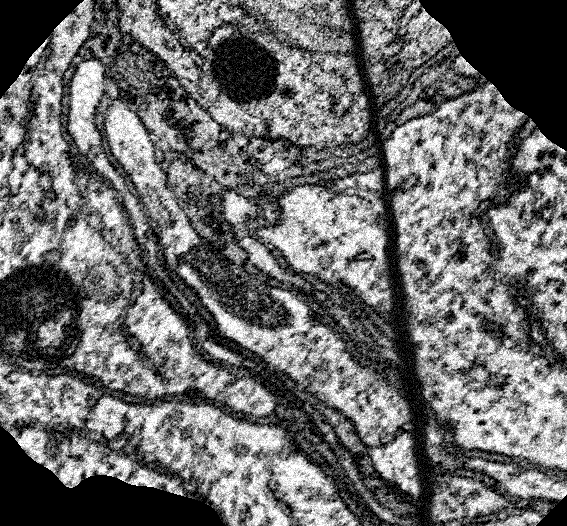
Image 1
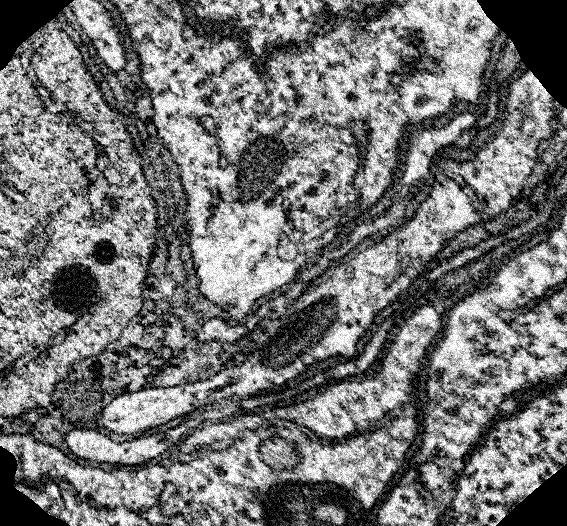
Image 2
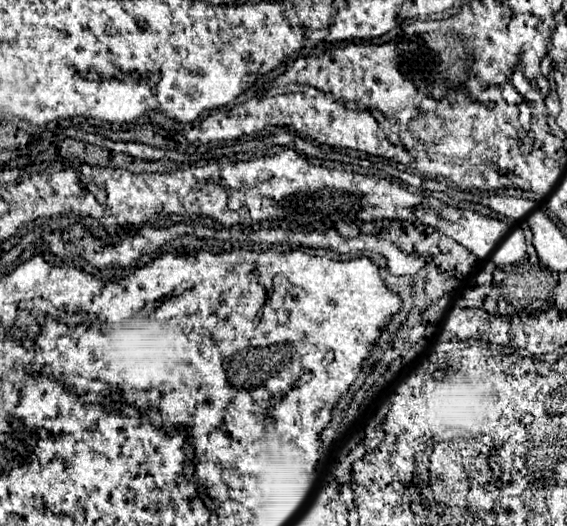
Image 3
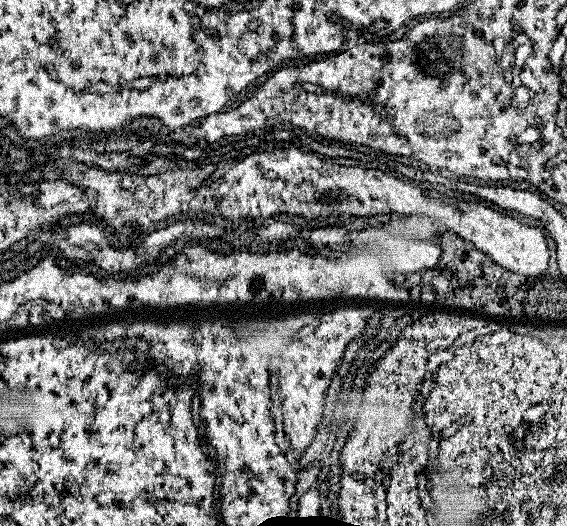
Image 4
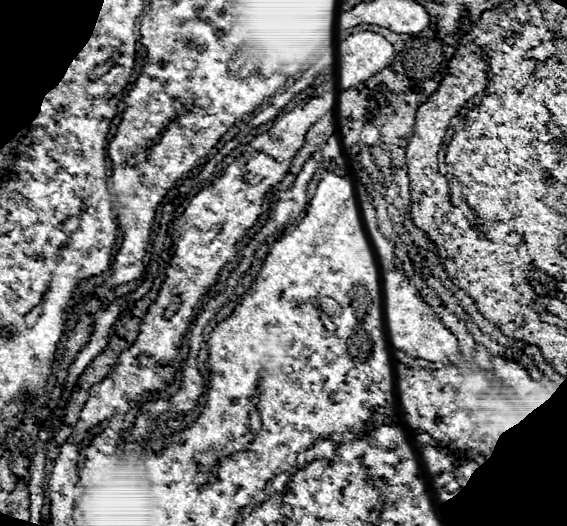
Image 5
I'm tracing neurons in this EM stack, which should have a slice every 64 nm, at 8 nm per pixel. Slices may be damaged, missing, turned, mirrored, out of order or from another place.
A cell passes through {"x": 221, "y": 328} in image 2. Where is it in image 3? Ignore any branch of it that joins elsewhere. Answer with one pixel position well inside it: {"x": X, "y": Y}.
{"x": 398, "y": 264}

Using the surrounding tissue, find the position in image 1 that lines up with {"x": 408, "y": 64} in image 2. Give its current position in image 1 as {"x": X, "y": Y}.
{"x": 475, "y": 383}

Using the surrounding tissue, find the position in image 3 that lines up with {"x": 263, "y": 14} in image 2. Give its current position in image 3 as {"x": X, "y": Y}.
{"x": 145, "y": 474}

